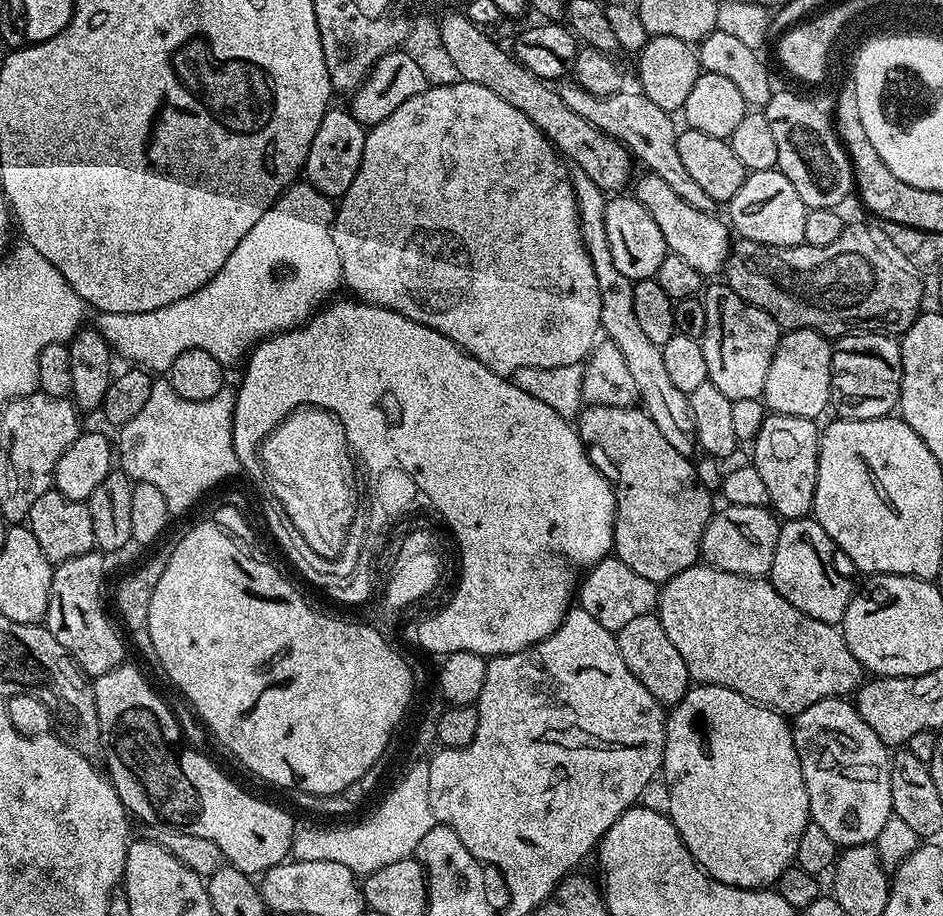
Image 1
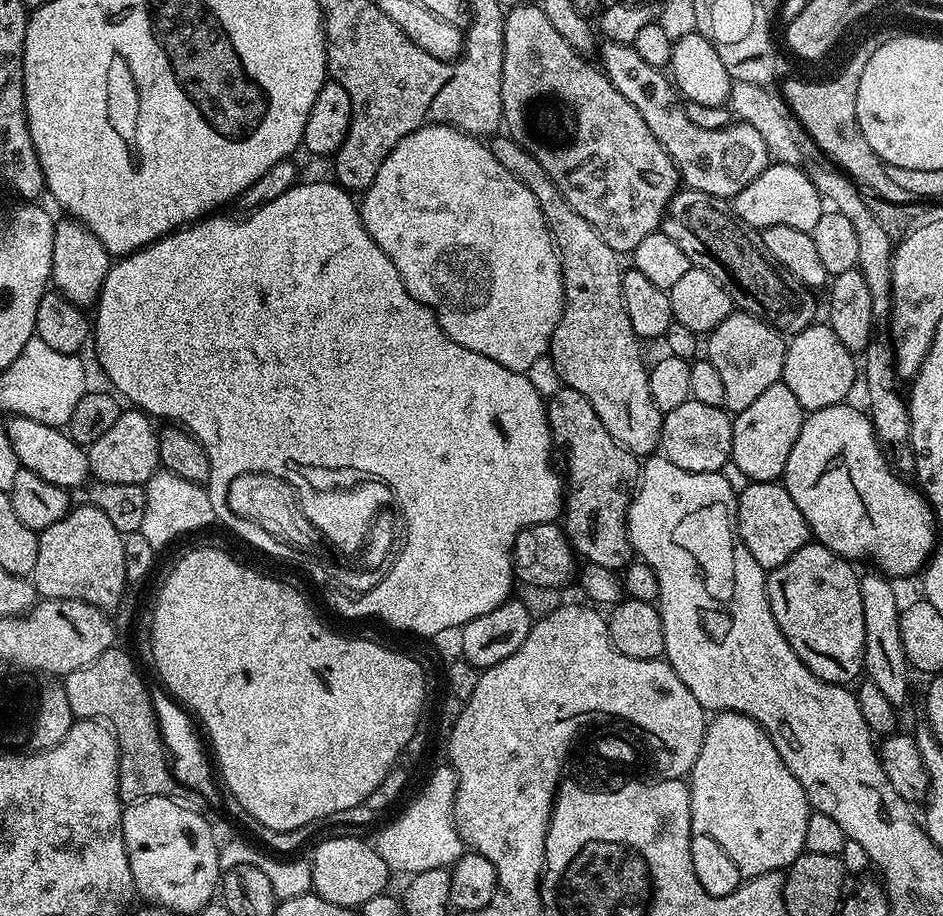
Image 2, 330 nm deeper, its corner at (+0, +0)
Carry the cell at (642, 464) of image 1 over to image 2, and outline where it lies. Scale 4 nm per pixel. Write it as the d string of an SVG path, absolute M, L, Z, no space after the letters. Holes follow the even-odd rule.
M561 386L558 394L547 397L546 415L552 439L559 447L560 444L564 447L564 460L568 463L562 527L568 535L568 541L572 543L572 551L590 564L606 566L613 570L627 568L634 556L628 537L628 507L640 479L641 461L634 453L625 450L606 430L606 426L602 426L602 422L596 417L594 406L590 406L590 402L585 396L578 394L578 390Z

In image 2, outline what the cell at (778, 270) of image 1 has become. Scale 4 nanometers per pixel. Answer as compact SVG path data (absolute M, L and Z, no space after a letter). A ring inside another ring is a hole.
M695 190L677 191L664 211L662 231L666 234L666 238L671 238L682 249L682 254L686 254L692 267L706 270L706 274L718 278L722 290L730 294L733 305L739 311L757 316L788 338L797 336L817 319L816 300L812 297L815 296L813 289L808 288L801 280L790 279L788 273L783 271L765 250L757 229L736 219L733 205L727 199Z

